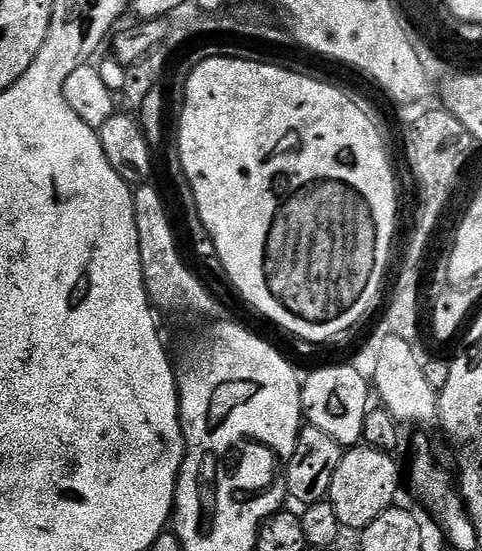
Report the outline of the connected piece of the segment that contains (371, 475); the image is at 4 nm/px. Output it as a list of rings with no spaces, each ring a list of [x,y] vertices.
[[[358,445],[344,452],[339,461],[339,469],[335,469],[335,477],[331,477],[331,489],[327,501],[339,516],[342,528],[361,532],[364,527],[371,525],[379,513],[398,502],[397,490],[401,487],[401,471],[397,468],[394,456],[387,451],[374,447]]]

